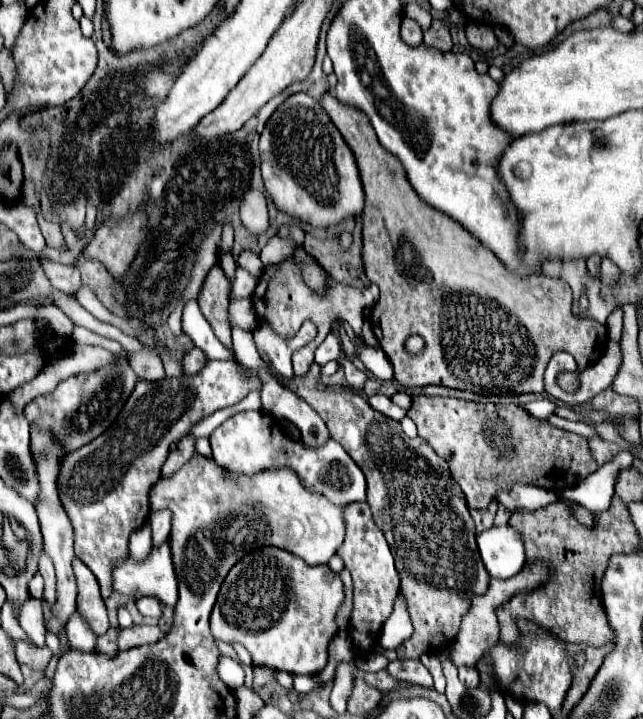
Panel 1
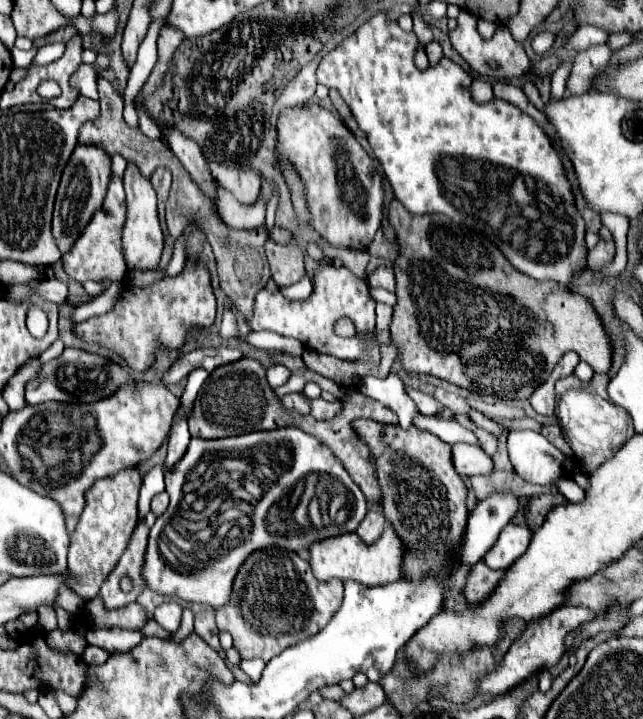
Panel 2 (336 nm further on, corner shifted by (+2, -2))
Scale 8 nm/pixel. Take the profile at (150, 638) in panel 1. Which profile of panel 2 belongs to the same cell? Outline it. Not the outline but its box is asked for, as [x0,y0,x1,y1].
[173,608,193,642]

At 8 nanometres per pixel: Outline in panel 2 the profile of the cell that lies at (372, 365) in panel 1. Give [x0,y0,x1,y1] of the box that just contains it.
[281,276,313,300]

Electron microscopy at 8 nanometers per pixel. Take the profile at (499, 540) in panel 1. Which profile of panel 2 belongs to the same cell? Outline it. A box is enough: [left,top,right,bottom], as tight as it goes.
[483,524,531,570]

